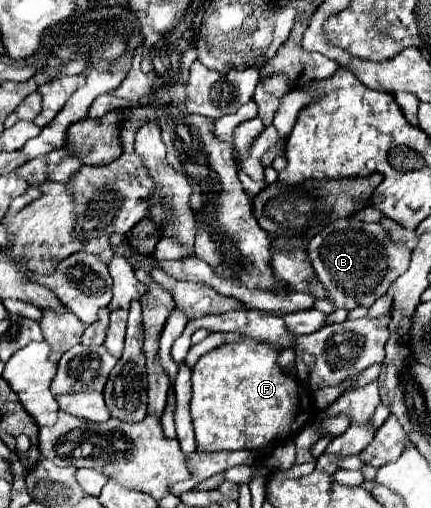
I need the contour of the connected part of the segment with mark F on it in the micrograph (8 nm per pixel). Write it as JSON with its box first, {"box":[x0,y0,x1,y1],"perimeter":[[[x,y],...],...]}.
{"box":[190,338,314,452],"perimeter":[[[246,338],[236,344],[224,344],[196,362],[190,408],[198,452],[264,452],[266,444],[288,440],[312,422],[314,410],[310,408],[310,396],[300,388],[292,374],[280,370],[276,358],[278,350],[270,344]]]}

